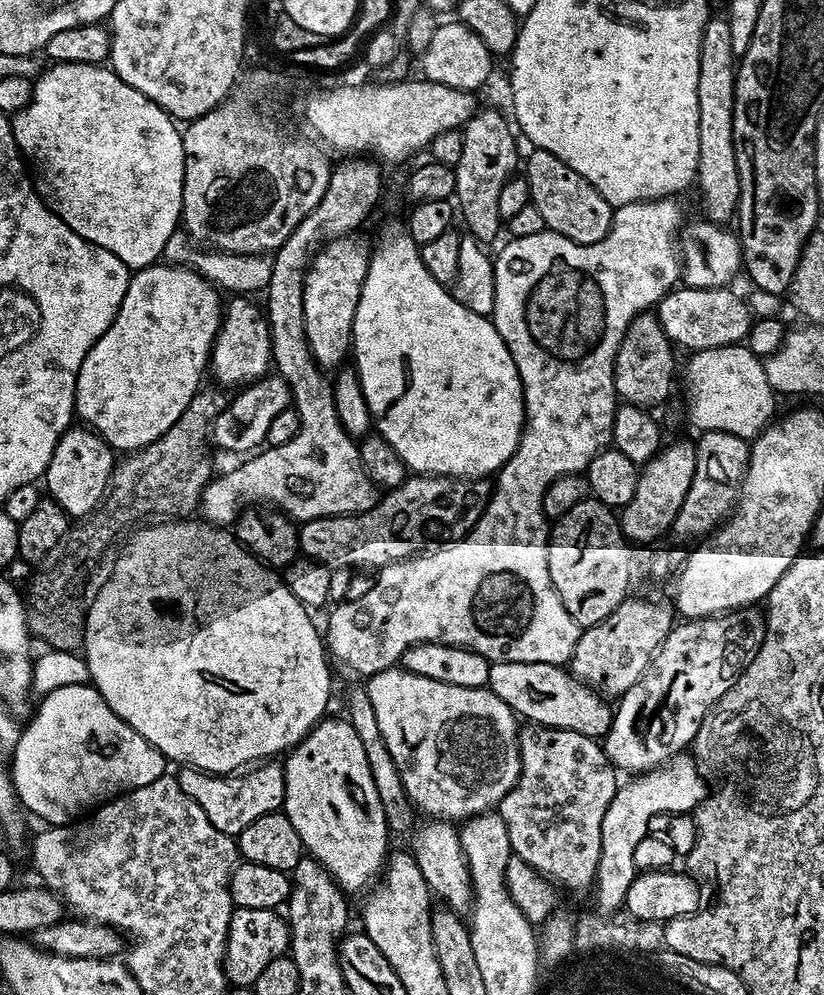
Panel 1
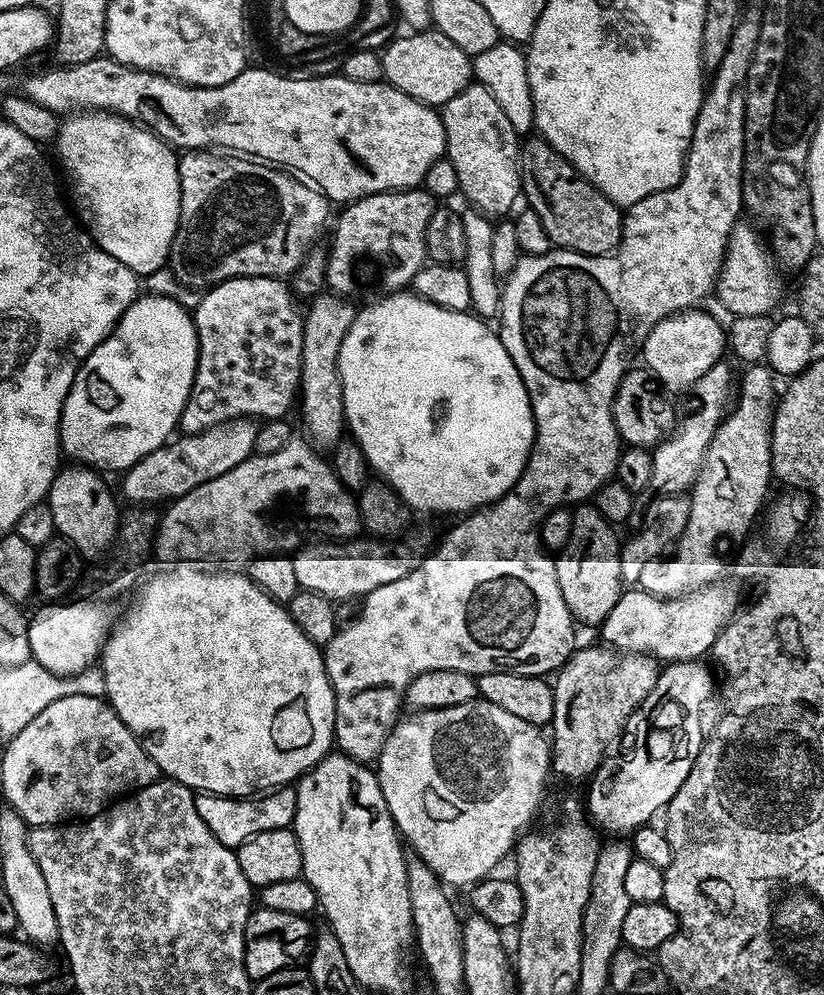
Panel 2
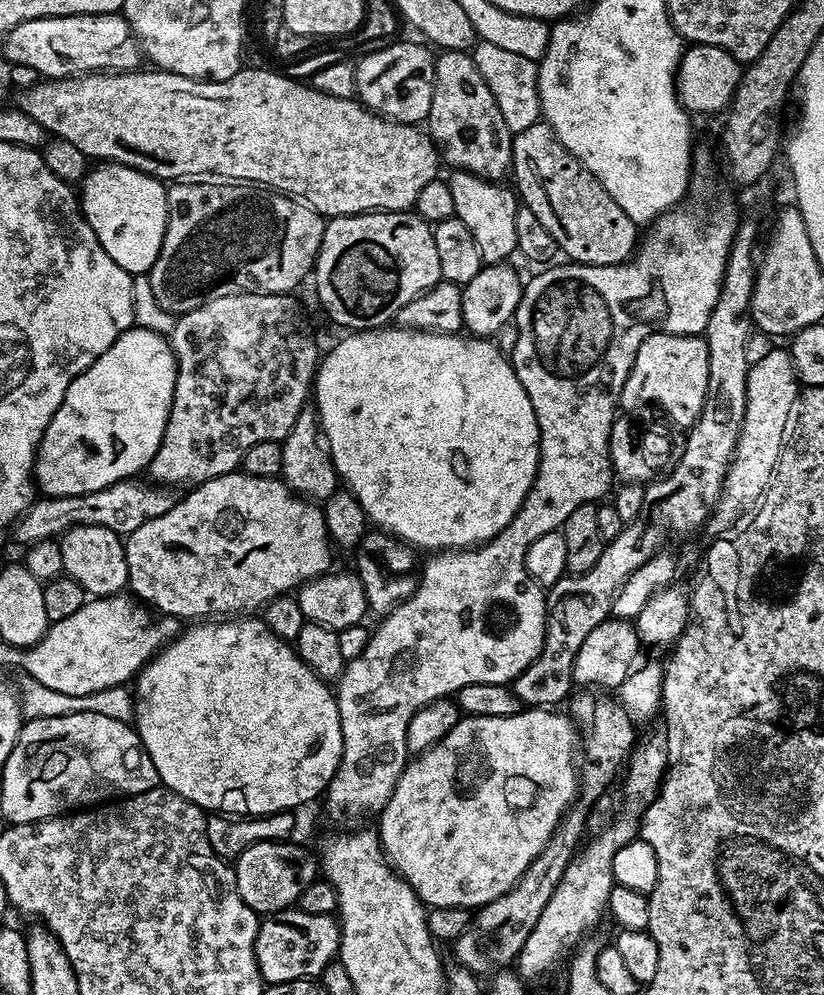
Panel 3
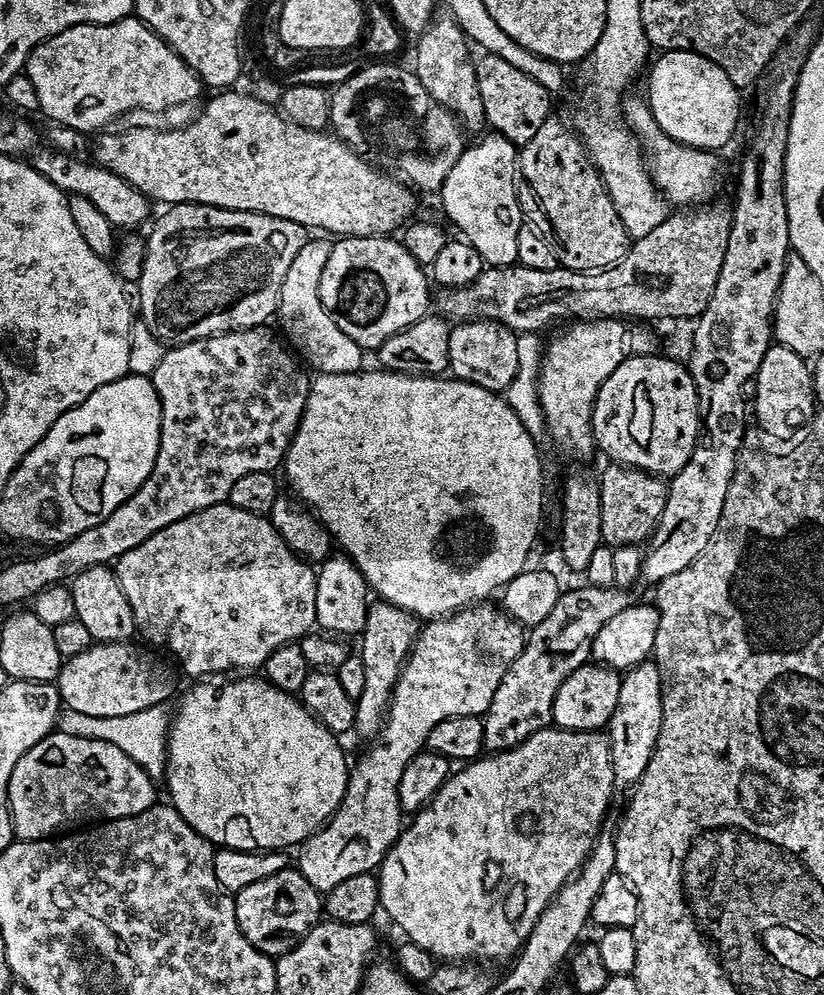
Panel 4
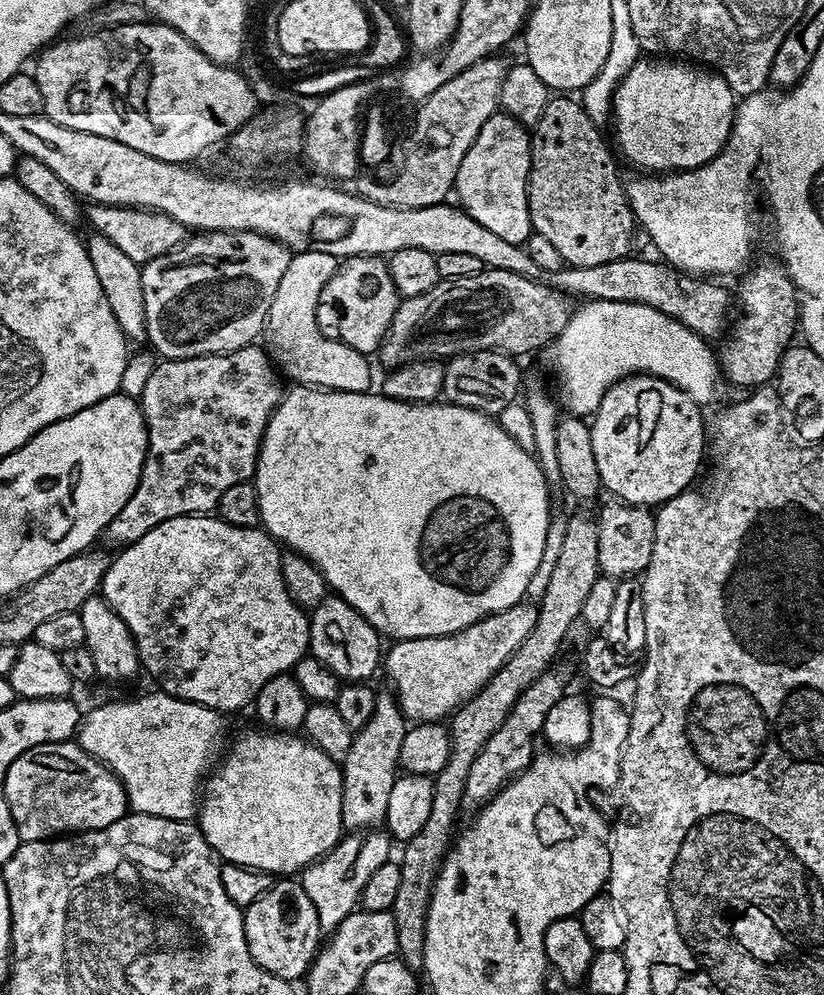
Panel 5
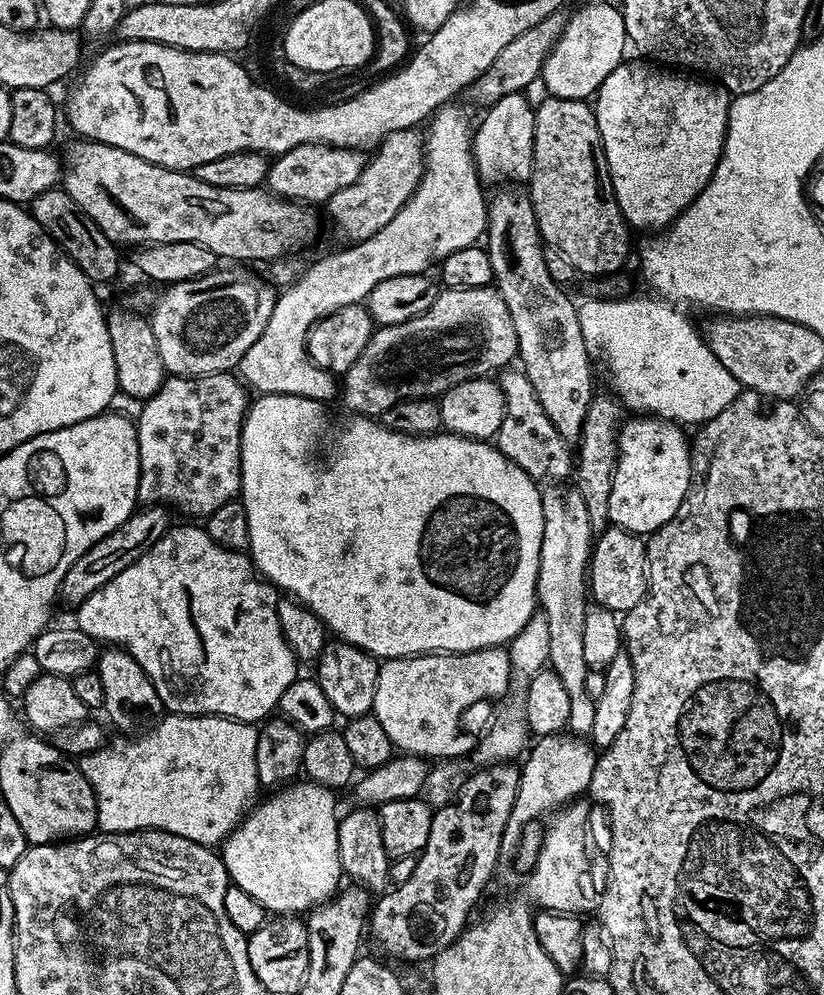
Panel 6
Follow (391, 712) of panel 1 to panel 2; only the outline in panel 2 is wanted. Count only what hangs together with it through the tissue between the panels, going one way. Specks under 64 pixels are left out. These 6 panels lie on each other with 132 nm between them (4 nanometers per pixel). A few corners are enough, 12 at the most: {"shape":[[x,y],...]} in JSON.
{"shape":[[477,698],[397,719],[374,771],[445,885],[544,796],[550,740]]}

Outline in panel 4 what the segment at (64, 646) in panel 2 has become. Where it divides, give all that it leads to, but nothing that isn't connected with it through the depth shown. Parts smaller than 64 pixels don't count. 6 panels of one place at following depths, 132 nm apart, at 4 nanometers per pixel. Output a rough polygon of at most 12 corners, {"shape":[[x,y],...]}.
{"shape":[[133,643],[61,663],[61,703],[90,717],[164,704],[170,676]]}

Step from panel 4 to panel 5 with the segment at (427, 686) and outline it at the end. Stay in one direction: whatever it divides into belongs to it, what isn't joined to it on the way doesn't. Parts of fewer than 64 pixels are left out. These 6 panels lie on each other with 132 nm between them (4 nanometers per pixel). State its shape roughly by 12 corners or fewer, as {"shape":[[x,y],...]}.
{"shape":[[352,830],[299,873],[321,929],[357,911],[394,847]]}

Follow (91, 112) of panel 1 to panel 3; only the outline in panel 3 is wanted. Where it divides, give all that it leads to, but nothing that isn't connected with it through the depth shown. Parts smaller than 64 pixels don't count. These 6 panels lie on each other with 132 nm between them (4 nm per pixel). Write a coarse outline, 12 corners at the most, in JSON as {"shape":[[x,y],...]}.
{"shape":[[100,162],[78,188],[102,250],[147,274],[168,225],[165,181]]}

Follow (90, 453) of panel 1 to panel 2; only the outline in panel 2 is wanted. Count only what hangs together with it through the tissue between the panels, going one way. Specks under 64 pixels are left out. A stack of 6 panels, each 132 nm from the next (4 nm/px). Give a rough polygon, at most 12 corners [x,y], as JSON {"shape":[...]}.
{"shape":[[91,466],[57,471],[53,526],[81,557],[103,557],[122,511]]}

